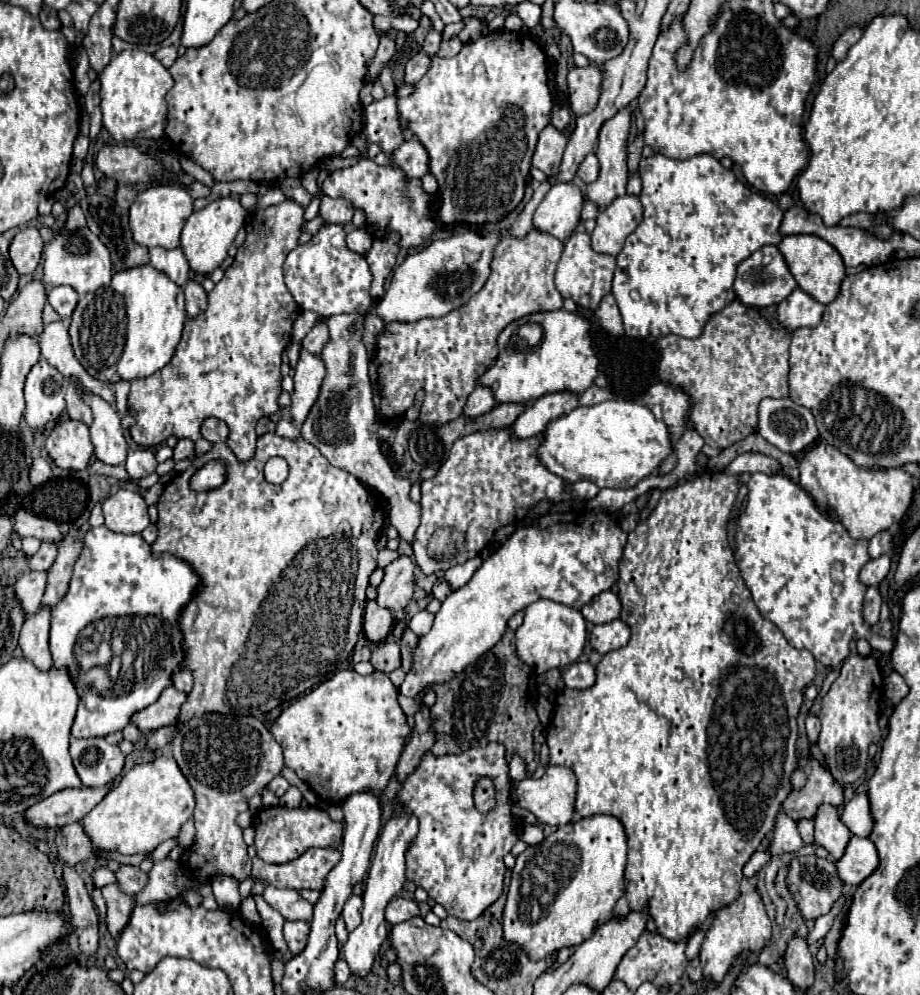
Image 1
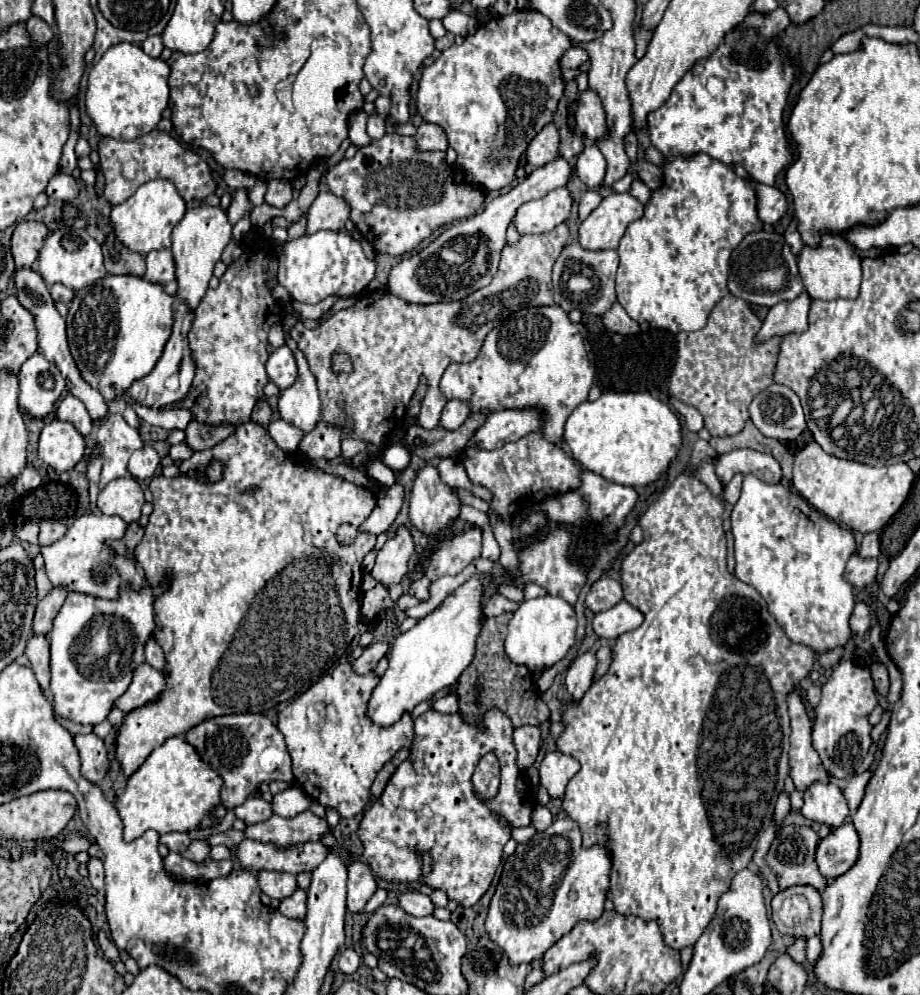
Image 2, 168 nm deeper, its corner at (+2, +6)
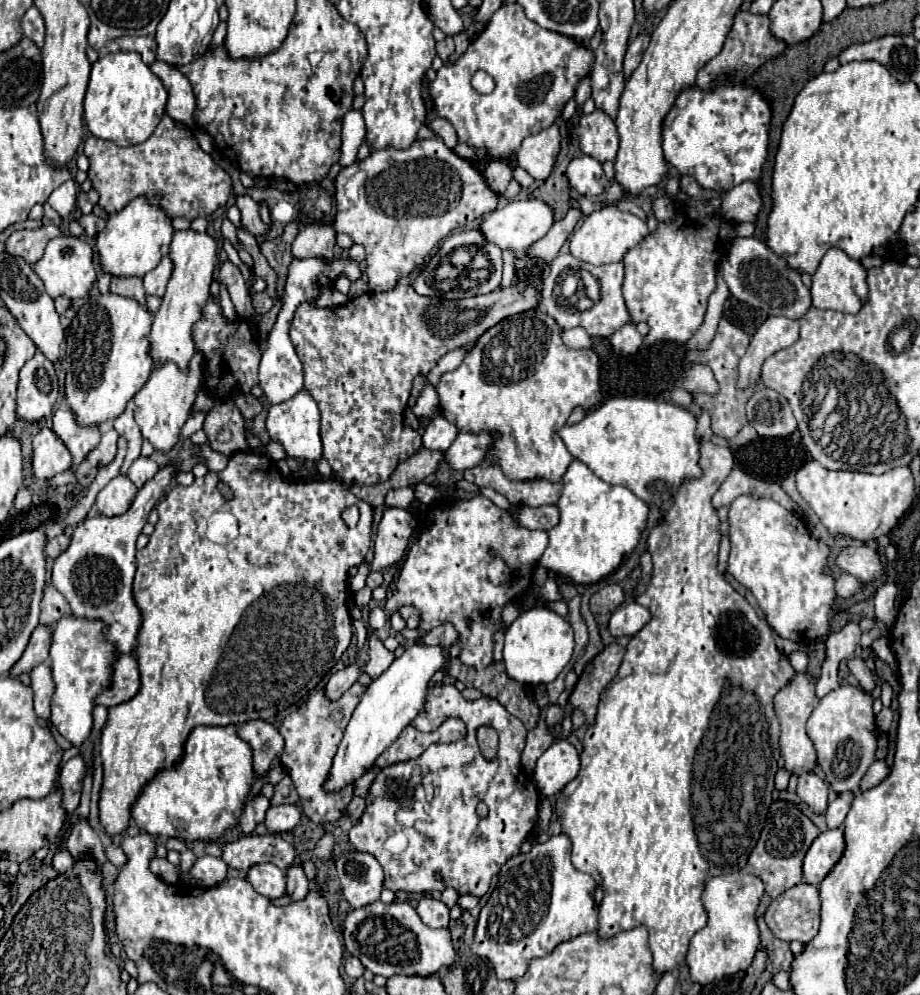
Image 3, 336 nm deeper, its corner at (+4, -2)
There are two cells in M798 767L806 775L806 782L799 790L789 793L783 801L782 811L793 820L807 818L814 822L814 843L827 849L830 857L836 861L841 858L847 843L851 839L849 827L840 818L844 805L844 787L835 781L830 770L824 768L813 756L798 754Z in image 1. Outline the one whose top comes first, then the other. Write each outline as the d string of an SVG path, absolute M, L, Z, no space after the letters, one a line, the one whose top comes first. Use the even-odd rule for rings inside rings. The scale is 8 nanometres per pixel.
M798 754L798 767L806 775L806 782L799 790L789 793L783 801L782 811L793 820L812 820L821 803L842 807L844 787L835 781L830 770L824 768L813 756Z
M821 803L812 818L814 843L827 849L834 861L841 858L852 835L849 827L840 818L840 813L840 807Z

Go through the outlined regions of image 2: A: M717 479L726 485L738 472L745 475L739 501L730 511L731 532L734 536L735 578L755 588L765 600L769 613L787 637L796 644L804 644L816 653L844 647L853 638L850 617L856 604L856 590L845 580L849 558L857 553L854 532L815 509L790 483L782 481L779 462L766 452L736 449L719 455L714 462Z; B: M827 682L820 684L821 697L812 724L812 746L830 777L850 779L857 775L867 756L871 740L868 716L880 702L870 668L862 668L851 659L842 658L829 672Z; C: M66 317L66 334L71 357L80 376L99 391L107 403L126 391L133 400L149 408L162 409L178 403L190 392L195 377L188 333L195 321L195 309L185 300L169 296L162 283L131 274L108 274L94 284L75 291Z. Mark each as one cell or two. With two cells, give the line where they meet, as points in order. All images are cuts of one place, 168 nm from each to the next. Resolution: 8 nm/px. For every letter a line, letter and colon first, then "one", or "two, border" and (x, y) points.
A: two, border (745, 475), (753, 473), (764, 481), (781, 481)
B: one
C: two, border (177, 298), (173, 302), (171, 333), (162, 353), (154, 366), (139, 377), (128, 390)

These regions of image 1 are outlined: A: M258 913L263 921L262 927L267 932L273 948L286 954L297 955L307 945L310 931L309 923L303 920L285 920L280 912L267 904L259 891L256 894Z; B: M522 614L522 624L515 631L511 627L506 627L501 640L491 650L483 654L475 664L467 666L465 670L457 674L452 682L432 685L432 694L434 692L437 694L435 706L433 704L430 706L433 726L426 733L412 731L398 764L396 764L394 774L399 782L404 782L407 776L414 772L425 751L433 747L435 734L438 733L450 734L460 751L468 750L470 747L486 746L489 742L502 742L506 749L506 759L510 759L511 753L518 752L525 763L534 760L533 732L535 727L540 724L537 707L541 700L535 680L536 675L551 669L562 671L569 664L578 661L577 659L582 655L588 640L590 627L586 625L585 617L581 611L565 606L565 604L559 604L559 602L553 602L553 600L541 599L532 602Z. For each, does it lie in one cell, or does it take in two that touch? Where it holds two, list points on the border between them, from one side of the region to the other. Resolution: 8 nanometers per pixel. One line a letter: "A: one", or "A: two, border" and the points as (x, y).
A: two, border (286, 920), (282, 927), (282, 934), (290, 954)
B: two, border (514, 631), (513, 645), (516, 655), (536, 674)

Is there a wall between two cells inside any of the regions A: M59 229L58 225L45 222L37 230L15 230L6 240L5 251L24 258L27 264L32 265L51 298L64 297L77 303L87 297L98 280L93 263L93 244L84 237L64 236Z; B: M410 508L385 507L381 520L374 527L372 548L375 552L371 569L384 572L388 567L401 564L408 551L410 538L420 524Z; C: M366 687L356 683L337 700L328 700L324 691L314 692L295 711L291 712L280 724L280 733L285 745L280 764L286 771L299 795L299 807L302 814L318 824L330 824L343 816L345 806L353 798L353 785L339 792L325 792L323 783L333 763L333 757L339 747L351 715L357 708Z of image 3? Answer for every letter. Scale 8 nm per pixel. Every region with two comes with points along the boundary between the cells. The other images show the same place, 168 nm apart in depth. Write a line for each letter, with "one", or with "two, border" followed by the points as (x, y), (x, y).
A: two, border (62, 235), (54, 237), (44, 248), (41, 257), (32, 265)
B: one
C: one

